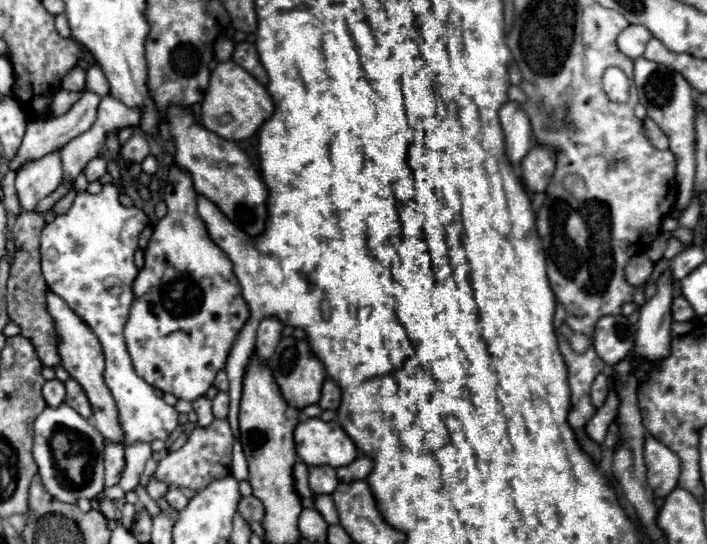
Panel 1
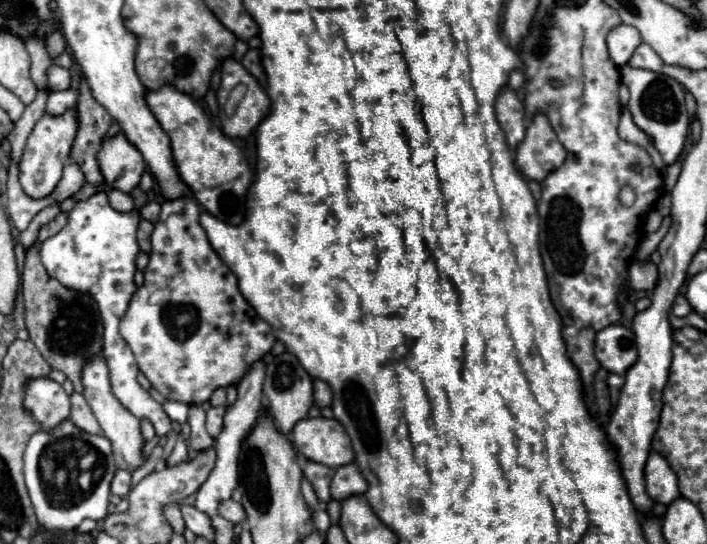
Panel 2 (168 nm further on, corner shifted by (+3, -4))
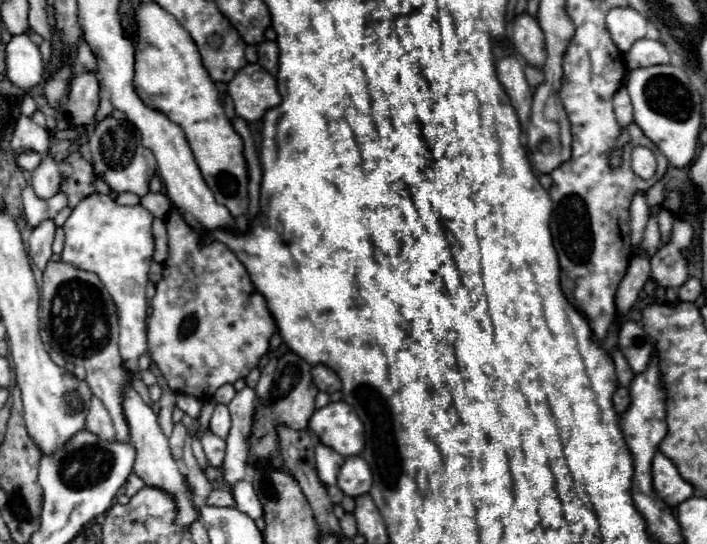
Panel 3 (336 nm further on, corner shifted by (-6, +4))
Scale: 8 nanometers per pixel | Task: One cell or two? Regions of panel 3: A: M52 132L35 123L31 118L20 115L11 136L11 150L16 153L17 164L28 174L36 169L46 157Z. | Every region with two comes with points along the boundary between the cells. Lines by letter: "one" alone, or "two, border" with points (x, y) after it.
A: two, border (45, 154), (43, 152), (26, 151), (17, 155)

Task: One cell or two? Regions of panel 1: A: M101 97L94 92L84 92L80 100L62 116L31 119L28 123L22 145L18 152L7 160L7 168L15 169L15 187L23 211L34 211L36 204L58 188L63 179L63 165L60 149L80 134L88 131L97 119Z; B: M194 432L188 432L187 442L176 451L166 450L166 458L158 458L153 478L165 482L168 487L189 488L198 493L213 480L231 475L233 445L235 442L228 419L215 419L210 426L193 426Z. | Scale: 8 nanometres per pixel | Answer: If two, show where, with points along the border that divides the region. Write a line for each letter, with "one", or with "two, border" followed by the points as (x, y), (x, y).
A: two, border (59, 149), (56, 148), (35, 159), (29, 159), (17, 171)
B: one

